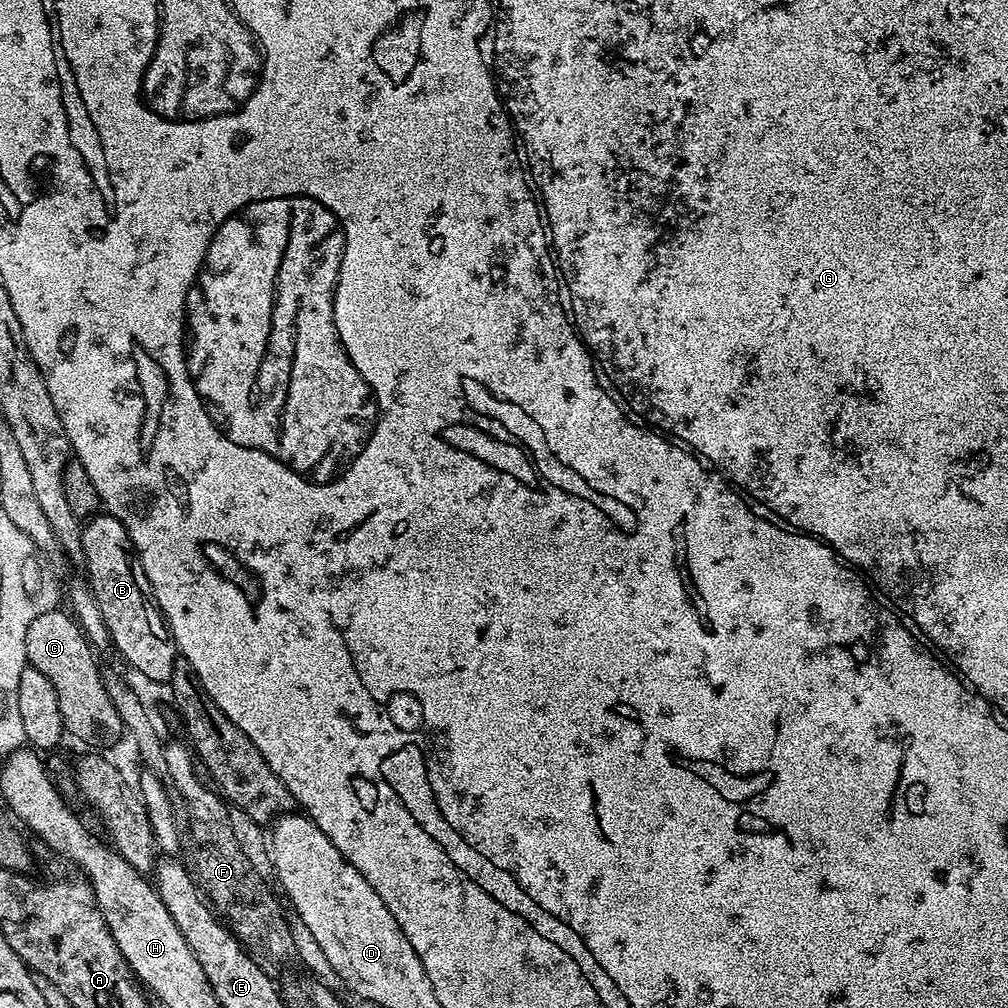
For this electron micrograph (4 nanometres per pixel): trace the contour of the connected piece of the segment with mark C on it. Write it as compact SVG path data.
M41 610L34 622L30 622L30 630L26 630L28 662L50 678L58 694L58 710L62 710L65 733L88 744L84 746L89 749L108 750L104 748L118 743L120 735L123 737L126 731L114 703L110 702L102 671L96 665L97 653L84 637L80 625L67 611L64 612Z

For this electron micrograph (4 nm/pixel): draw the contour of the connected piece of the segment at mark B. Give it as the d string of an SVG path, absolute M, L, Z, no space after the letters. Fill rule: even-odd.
M97 514L87 521L82 528L82 546L84 547L83 571L88 571L86 583L92 589L94 598L98 598L98 610L102 610L102 618L106 618L106 630L110 630L112 648L120 651L120 656L136 672L141 672L148 680L156 684L167 685L174 674L174 666L178 659L176 641L168 631L168 622L160 613L160 607L152 599L152 587L146 578L146 570L142 570L142 562L132 544L130 534L118 518L107 514Z

